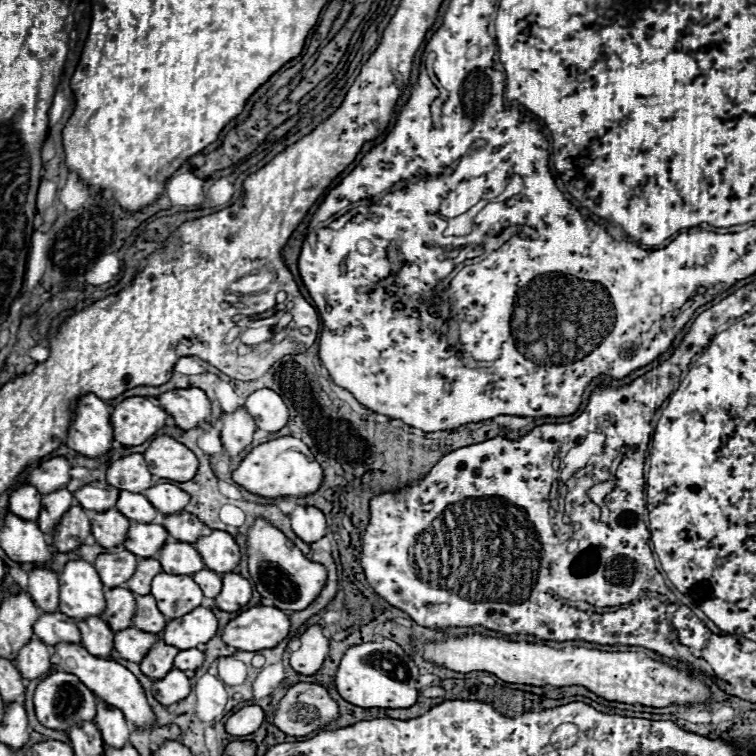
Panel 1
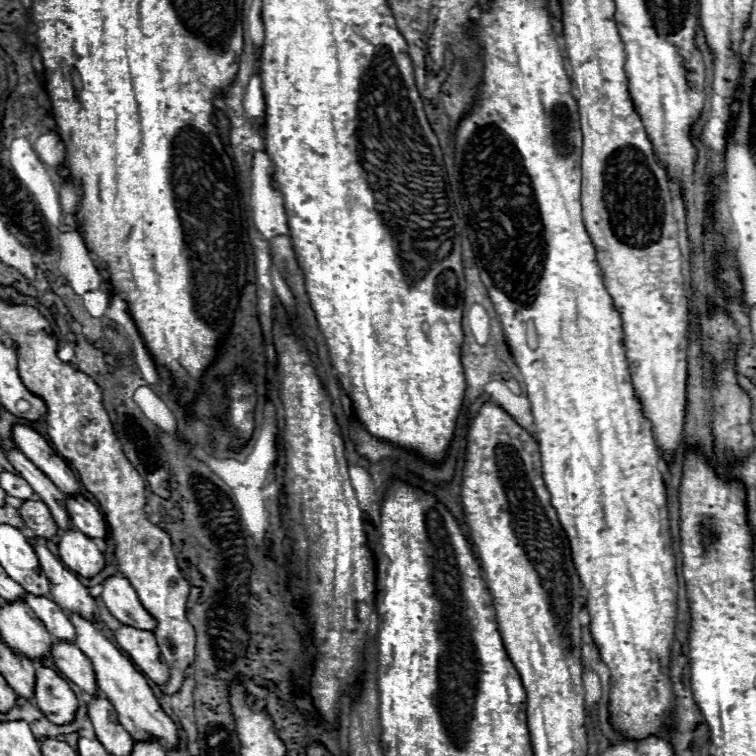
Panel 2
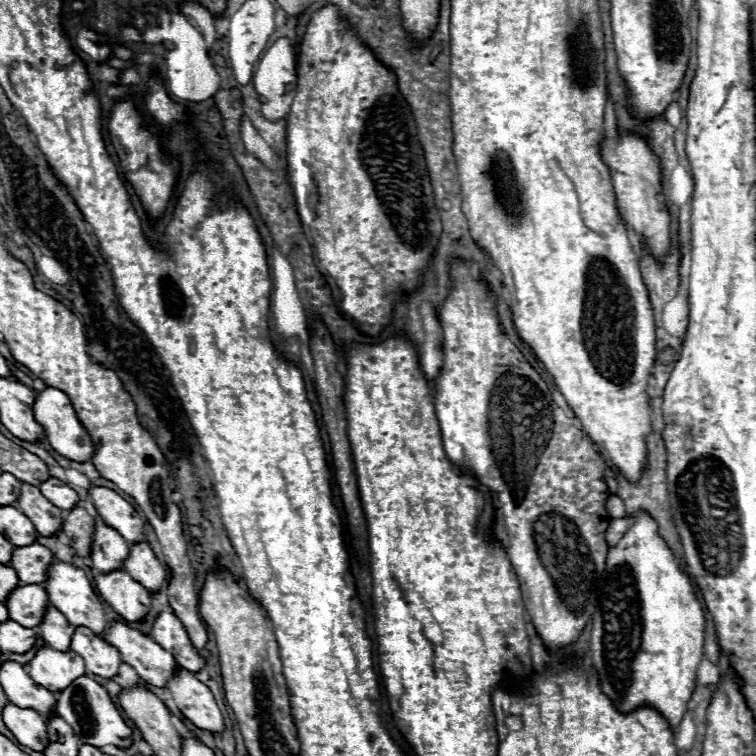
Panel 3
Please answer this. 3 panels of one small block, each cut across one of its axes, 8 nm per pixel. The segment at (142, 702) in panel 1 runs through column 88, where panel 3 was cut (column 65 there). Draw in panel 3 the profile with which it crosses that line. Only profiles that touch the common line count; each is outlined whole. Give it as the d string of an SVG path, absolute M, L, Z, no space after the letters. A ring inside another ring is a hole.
M40 648L36 658L28 664L32 680L52 692L60 692L76 678L84 676L84 660L76 652L58 652L52 648Z

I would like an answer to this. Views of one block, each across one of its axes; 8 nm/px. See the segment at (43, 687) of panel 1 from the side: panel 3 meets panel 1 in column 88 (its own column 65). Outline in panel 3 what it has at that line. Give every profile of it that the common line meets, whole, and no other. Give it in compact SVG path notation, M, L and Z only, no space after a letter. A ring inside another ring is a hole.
M82 676L80 680L74 680L64 692L56 694L56 712L74 728L76 736L80 740L84 740L86 744L92 746L118 746L118 748L128 748L132 746L132 728L124 722L120 710L116 708L116 704L112 702L108 690L104 686L100 686L96 680Z

